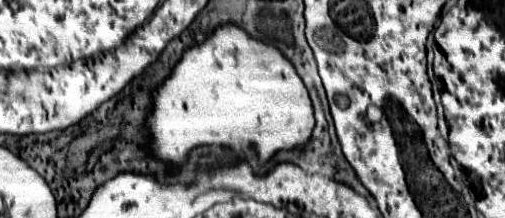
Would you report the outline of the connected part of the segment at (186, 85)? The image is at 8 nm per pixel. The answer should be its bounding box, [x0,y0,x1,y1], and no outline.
[149,27,315,173]

